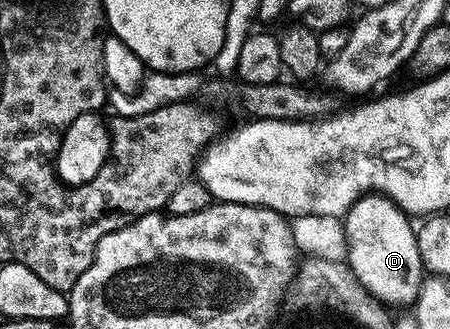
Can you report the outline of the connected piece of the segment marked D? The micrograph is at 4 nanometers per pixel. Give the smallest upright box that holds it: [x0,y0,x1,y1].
[342,192,425,304]

